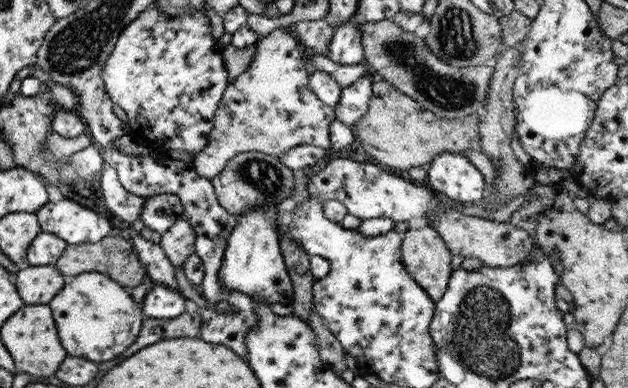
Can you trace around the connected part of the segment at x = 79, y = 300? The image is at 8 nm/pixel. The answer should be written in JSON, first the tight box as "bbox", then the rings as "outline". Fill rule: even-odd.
{"bbox":[49,272,143,361],"outline":[[[83,272],[68,278],[65,287],[49,305],[53,309],[53,319],[65,351],[89,361],[115,359],[135,343],[143,325],[142,310],[133,300],[130,290],[104,273]]]}

